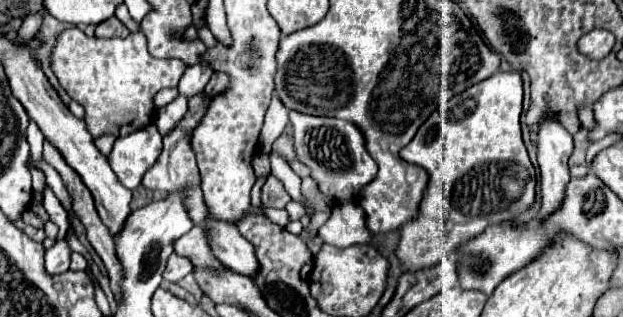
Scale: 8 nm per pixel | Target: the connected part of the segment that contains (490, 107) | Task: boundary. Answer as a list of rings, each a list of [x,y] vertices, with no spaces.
[[[496,72],[490,78],[474,84],[462,94],[452,96],[446,104],[438,106],[430,118],[420,126],[410,144],[400,150],[400,158],[422,166],[430,180],[420,202],[420,214],[402,226],[398,244],[398,258],[408,270],[420,270],[438,262],[440,248],[454,252],[464,240],[482,234],[486,226],[502,224],[526,212],[534,204],[536,174],[528,158],[520,132],[522,112],[522,78],[518,72]]]

